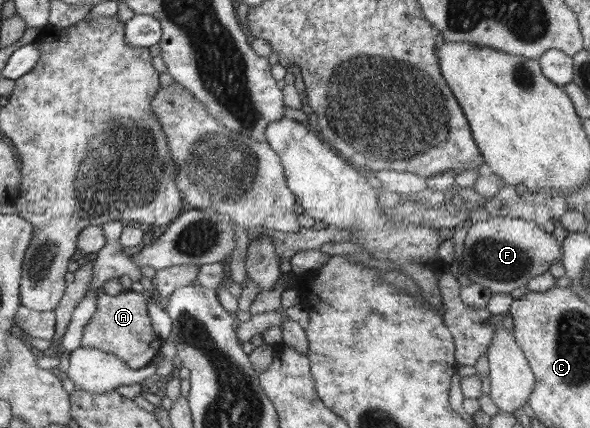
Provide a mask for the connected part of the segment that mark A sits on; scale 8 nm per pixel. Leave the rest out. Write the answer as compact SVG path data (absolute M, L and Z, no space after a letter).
M102 288L95 292L95 312L84 325L80 338L80 347L94 348L114 354L128 368L138 369L151 363L160 350L160 340L152 332L150 320L146 316L146 298L144 294L128 291L118 296L104 294Z

